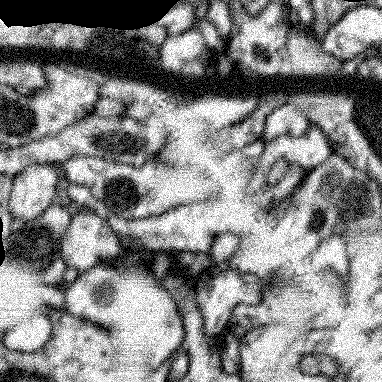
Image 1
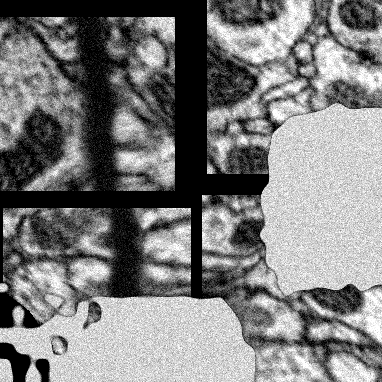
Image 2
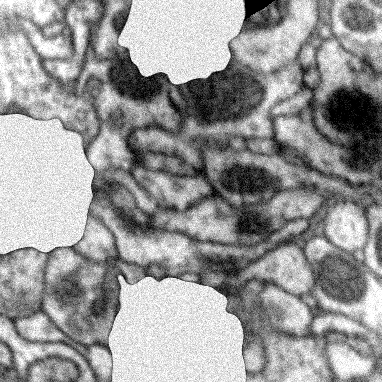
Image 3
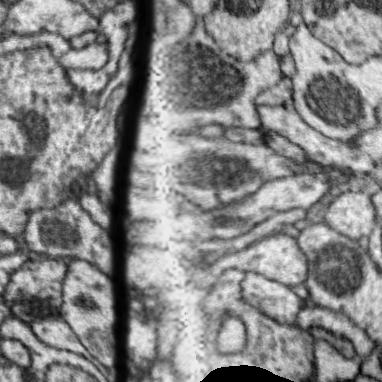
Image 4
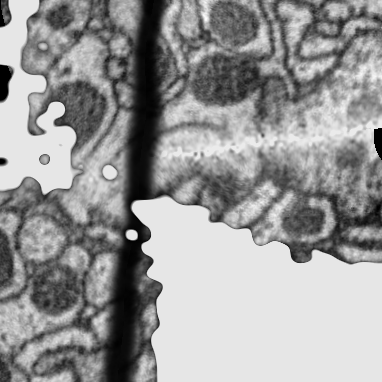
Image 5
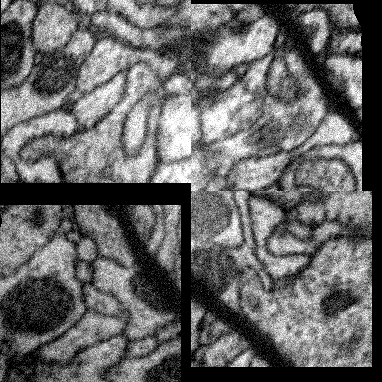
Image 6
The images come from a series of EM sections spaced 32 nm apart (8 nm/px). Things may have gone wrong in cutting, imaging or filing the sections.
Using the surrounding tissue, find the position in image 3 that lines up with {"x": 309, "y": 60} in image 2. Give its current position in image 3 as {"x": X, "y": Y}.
{"x": 313, "y": 67}

